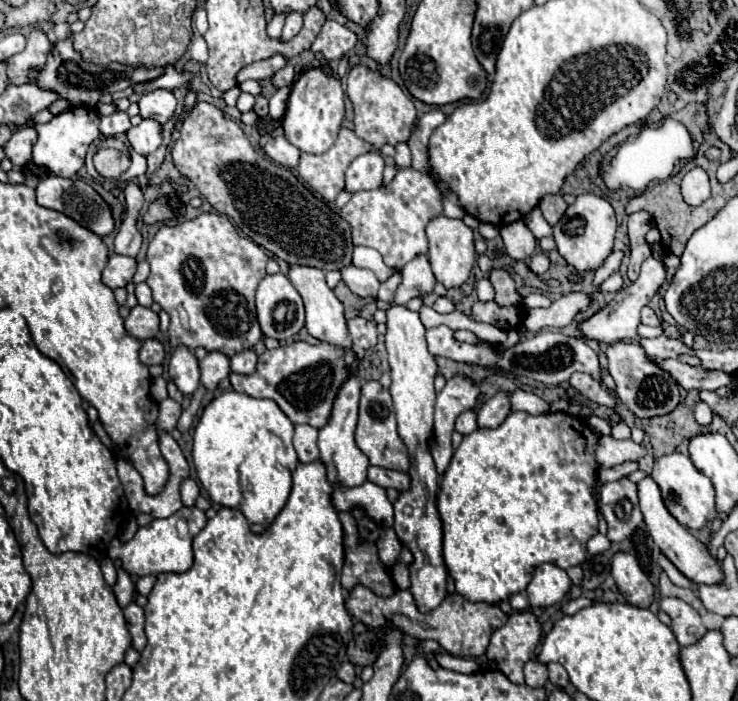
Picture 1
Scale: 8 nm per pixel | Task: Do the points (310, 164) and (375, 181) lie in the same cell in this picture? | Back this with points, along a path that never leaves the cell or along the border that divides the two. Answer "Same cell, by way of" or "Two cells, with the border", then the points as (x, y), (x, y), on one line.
Two cells, with the border (344, 190), (345, 173), (347, 172), (349, 165), (357, 157), (360, 157), (361, 155), (364, 155), (365, 153), (374, 150)

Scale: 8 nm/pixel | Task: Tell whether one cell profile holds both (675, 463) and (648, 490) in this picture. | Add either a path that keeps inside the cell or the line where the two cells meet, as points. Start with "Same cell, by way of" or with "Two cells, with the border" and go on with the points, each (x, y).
Two cells, with the border (651, 475), (655, 483), (659, 485), (659, 489), (661, 489), (663, 501), (669, 513), (681, 525), (688, 528)

